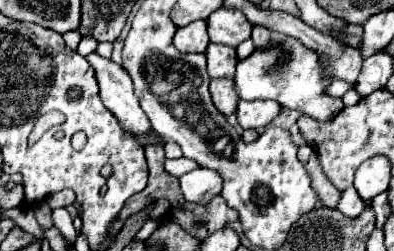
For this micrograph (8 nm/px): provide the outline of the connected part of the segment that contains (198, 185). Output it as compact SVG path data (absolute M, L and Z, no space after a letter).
M197 168L181 178L181 190L185 194L185 200L205 204L209 202L219 190L221 190L221 174L213 172L211 168Z

